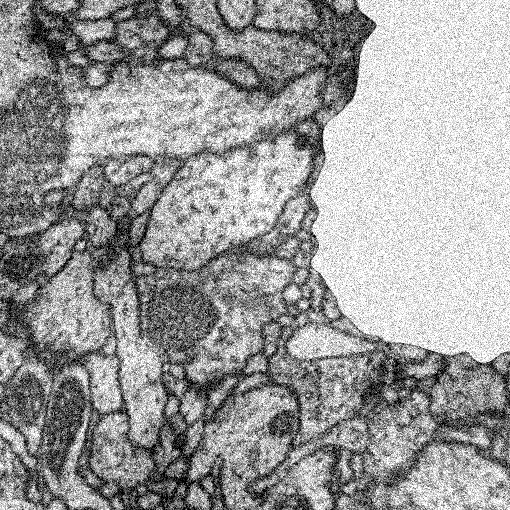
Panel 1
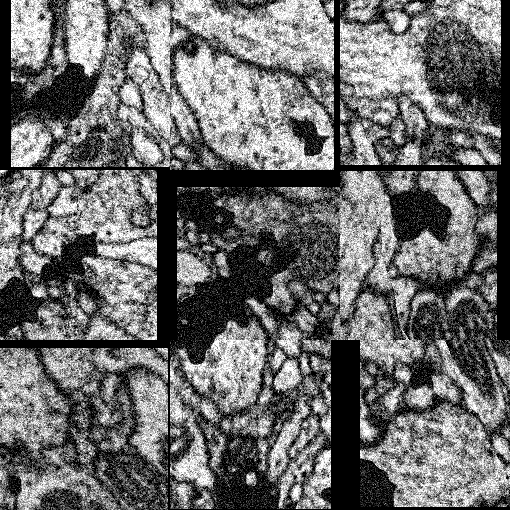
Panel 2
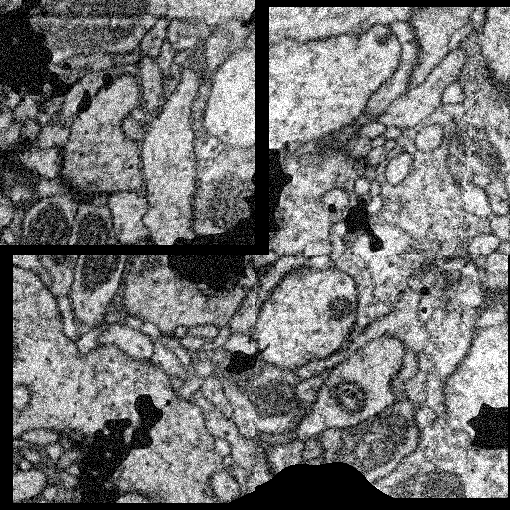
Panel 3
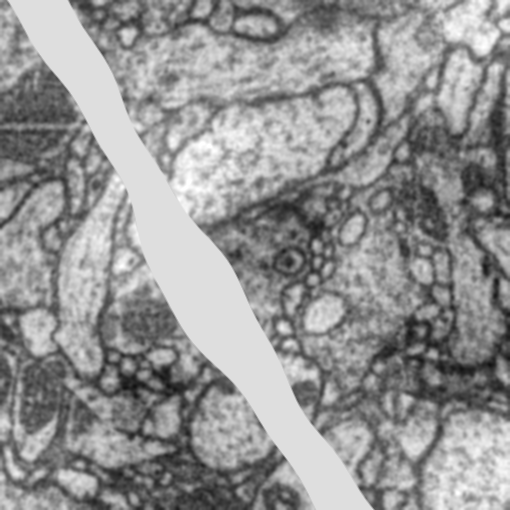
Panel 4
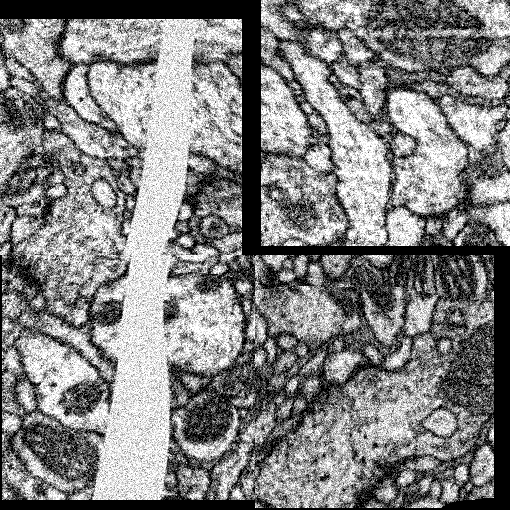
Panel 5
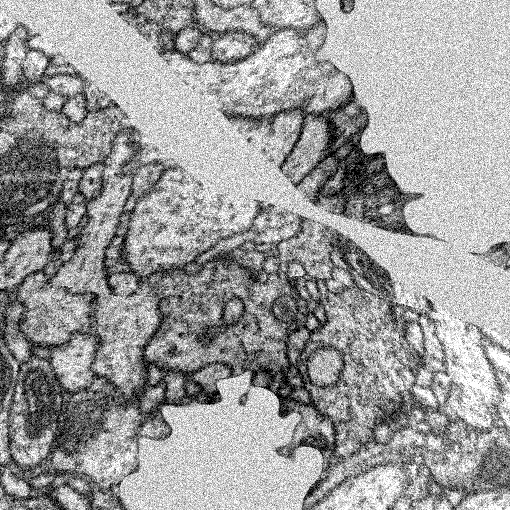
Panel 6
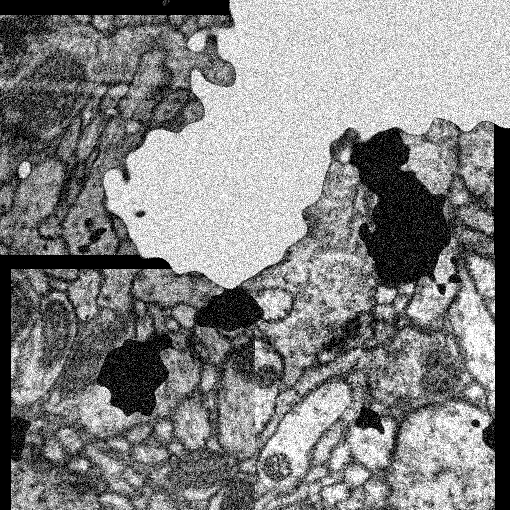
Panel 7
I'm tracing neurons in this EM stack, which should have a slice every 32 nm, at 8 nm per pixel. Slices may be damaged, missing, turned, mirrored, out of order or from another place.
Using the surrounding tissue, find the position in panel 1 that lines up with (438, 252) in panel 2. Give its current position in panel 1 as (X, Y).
(70, 325)

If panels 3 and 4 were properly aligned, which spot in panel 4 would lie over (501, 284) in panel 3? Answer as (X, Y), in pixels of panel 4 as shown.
(463, 370)

